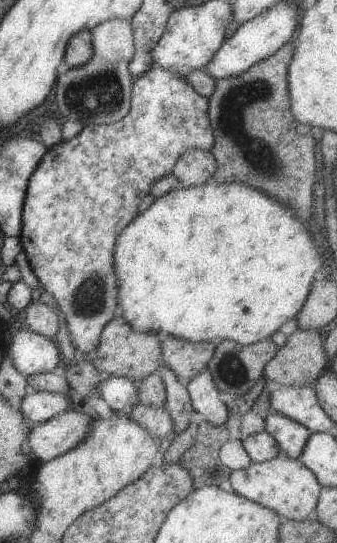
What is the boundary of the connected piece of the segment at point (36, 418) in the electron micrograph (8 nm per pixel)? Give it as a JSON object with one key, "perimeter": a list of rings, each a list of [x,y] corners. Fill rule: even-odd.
{"perimeter":[[[28,391],[21,398],[20,412],[30,422],[44,422],[69,408],[68,392]]]}

